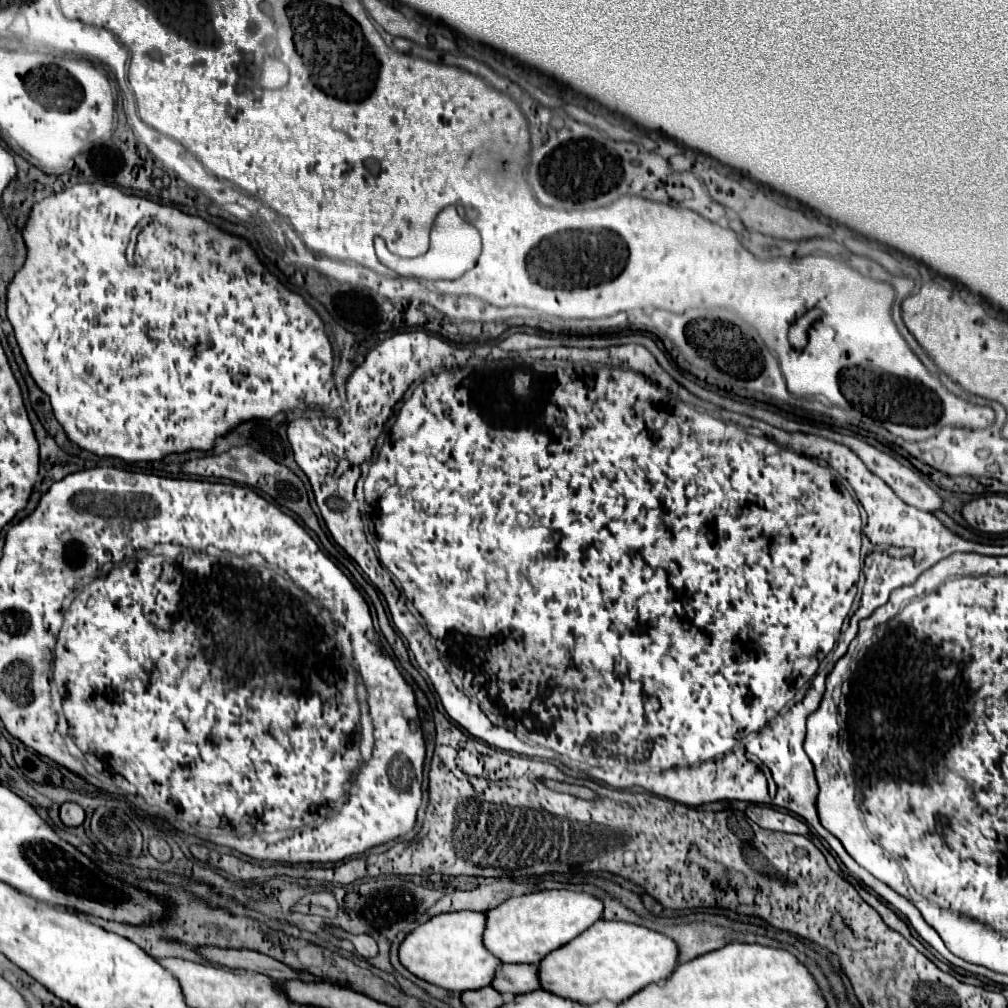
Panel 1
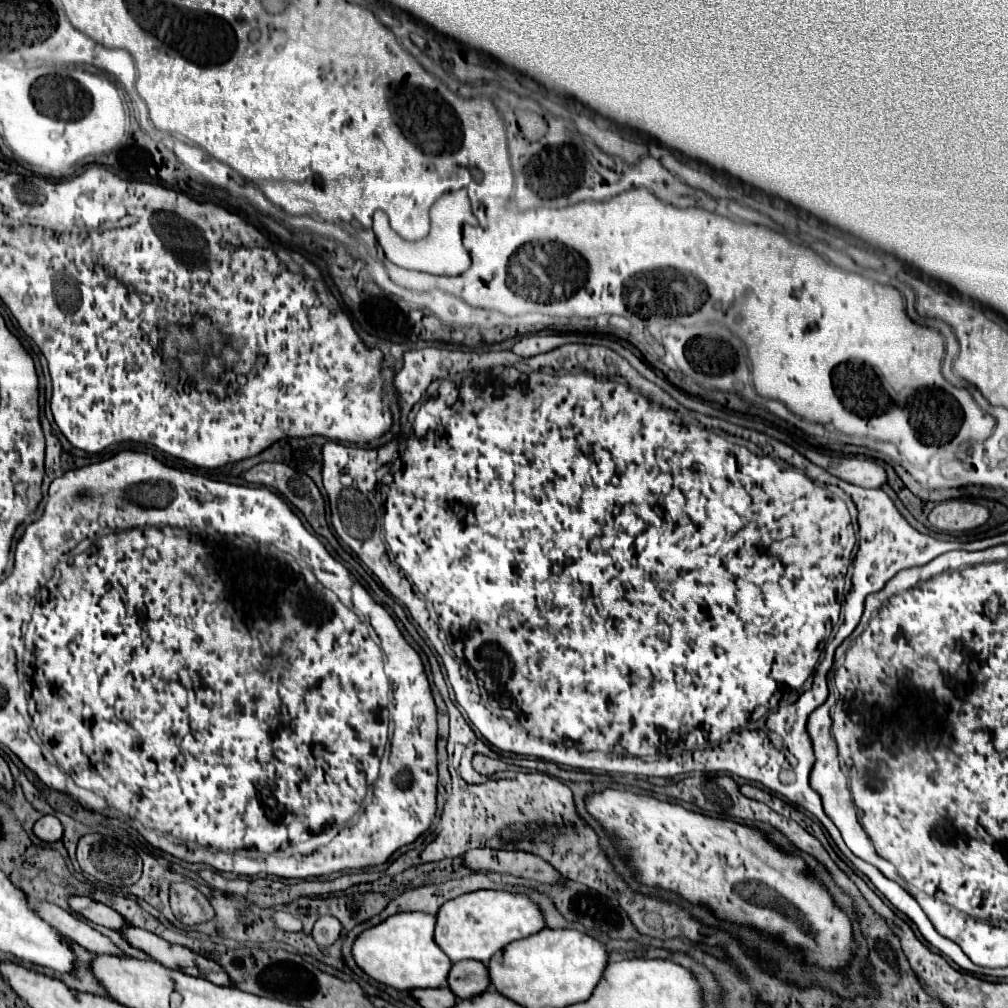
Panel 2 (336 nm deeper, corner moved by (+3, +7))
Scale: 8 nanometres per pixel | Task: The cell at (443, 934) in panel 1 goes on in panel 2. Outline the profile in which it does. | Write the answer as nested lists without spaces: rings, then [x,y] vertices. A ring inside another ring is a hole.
[[[422,911],[396,913],[380,925],[362,931],[354,941],[352,953],[366,975],[394,989],[412,991],[426,987],[444,987],[448,973],[452,969],[452,961],[434,941],[434,929],[436,915]]]

